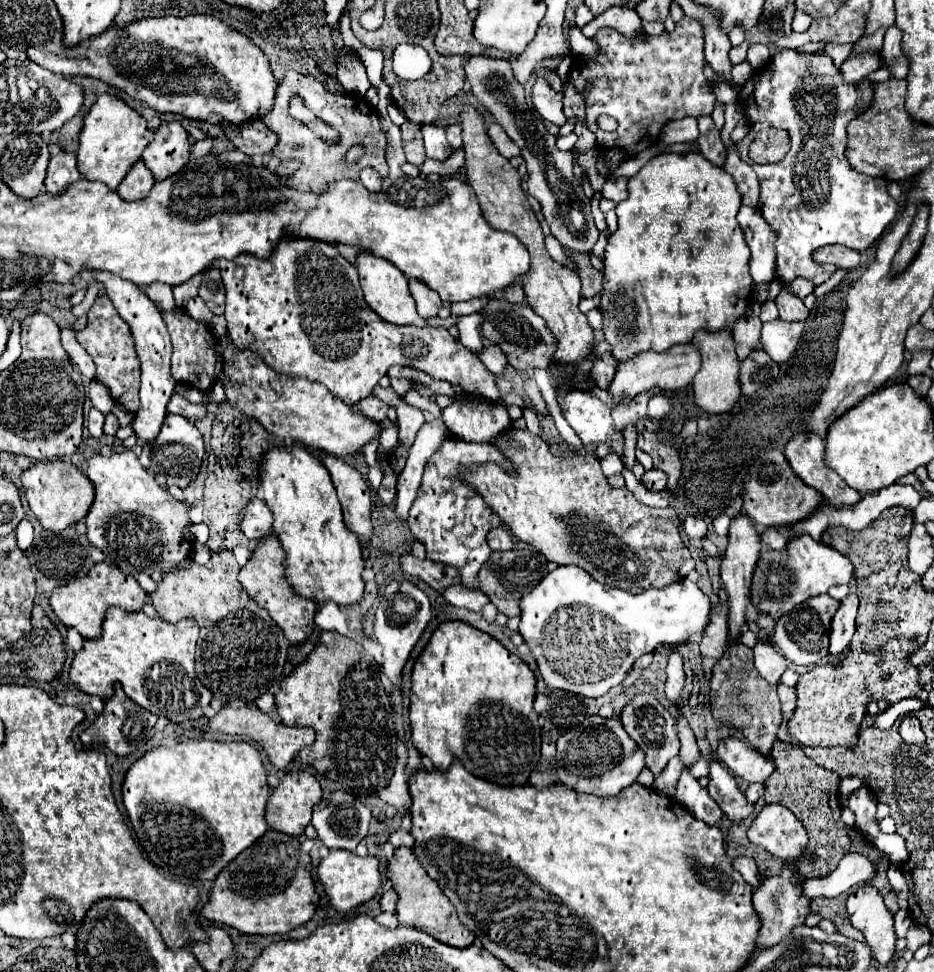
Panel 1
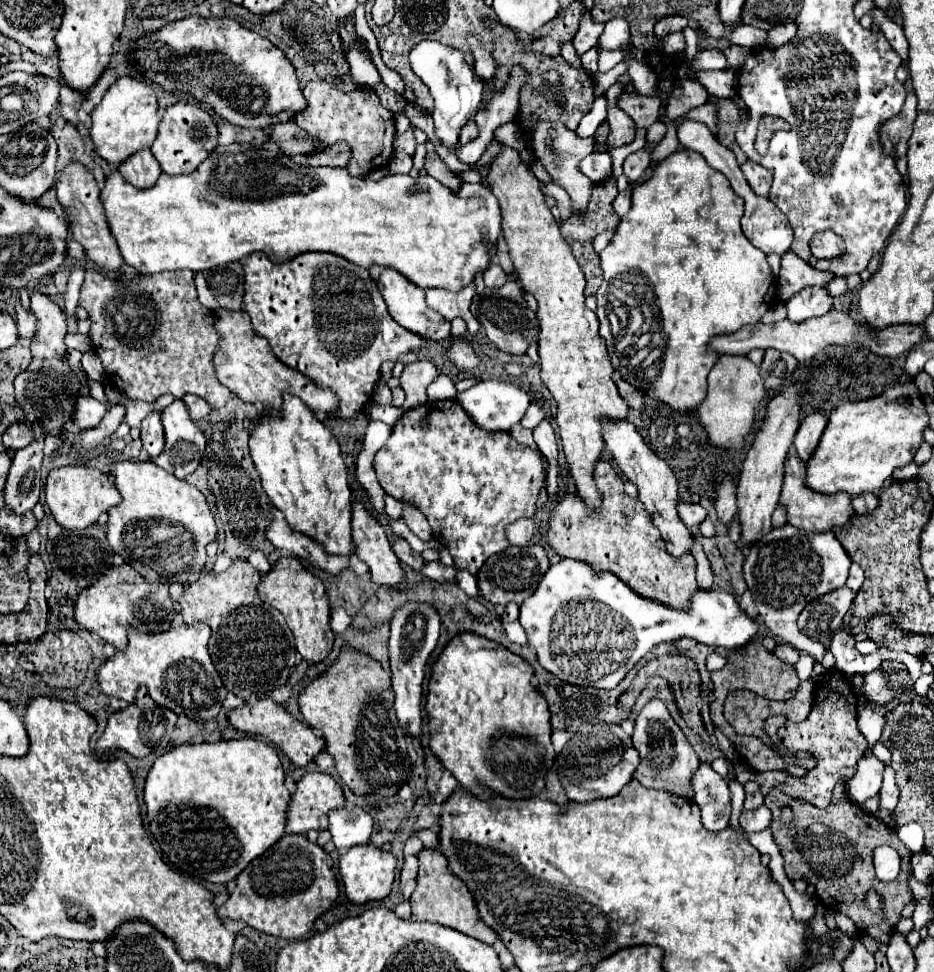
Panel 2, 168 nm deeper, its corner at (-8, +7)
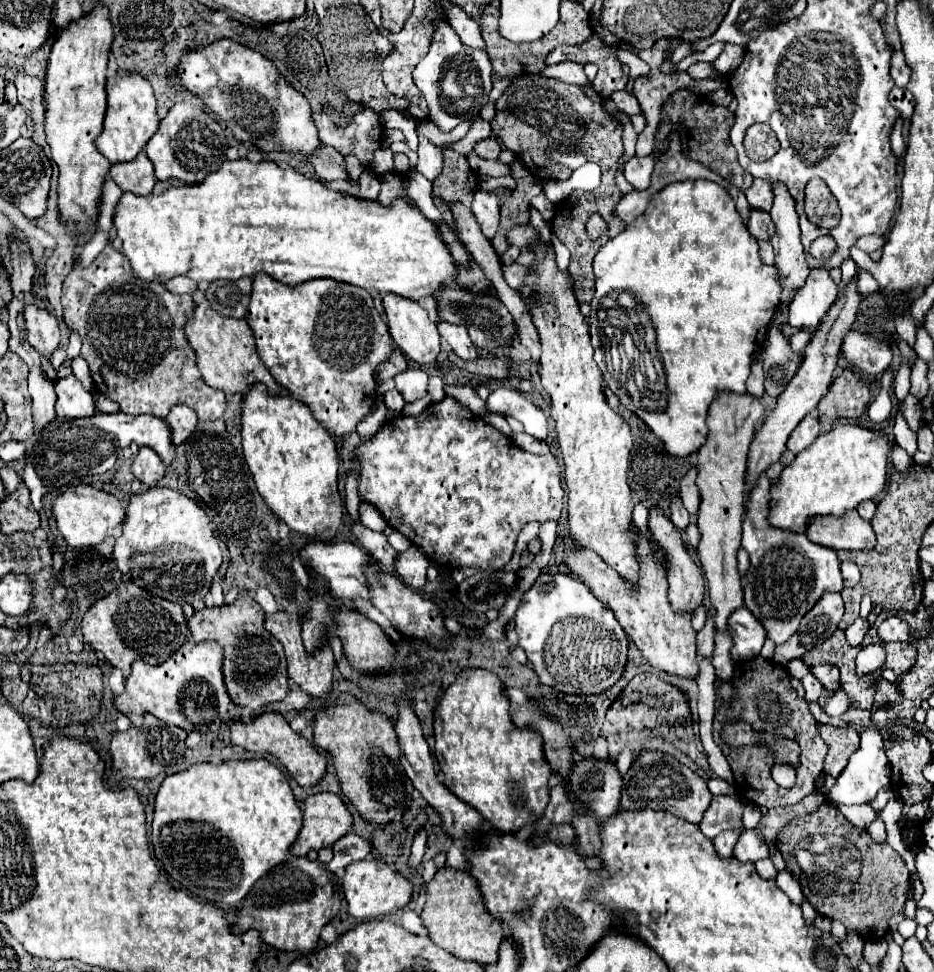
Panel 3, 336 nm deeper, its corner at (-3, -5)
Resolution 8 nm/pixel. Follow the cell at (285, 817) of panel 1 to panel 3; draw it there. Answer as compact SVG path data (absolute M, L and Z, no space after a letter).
M331 792L313 794L305 800L303 828L291 848L293 856L307 856L309 850L331 846L335 840L349 834L353 818L345 802Z

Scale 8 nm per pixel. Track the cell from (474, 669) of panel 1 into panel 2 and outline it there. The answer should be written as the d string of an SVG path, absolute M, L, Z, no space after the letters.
M460 634L460 638L452 638L432 666L426 696L430 750L466 790L472 790L480 798L488 798L490 792L504 794L506 798L532 798L544 788L544 776L554 760L554 746L550 742L548 704L532 684L532 676L534 668L524 658L478 634Z

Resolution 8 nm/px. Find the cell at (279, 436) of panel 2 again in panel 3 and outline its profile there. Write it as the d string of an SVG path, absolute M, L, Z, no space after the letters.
M257 382L251 390L247 390L247 394L243 394L241 400L241 438L247 466L269 508L299 534L307 534L317 540L333 540L343 518L341 496L337 490L339 456L333 436L313 418L311 410L287 392L269 394L269 390Z

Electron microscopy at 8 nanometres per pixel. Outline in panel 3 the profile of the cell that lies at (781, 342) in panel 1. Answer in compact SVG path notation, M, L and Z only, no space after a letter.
M813 268L789 306L789 324L815 328L839 294L827 268Z

